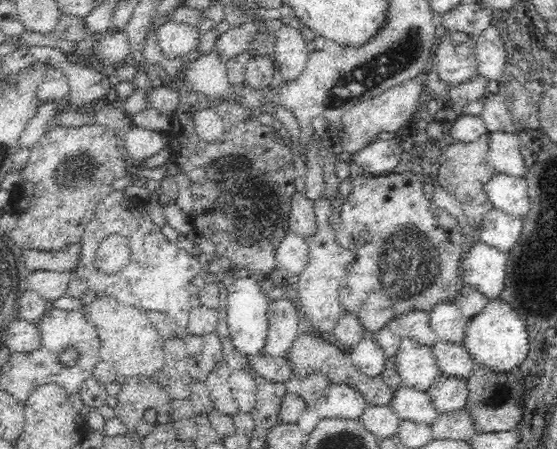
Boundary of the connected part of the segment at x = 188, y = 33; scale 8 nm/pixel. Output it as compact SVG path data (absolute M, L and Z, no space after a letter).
M168 21L156 29L157 41L166 59L188 54L200 44L198 26Z

